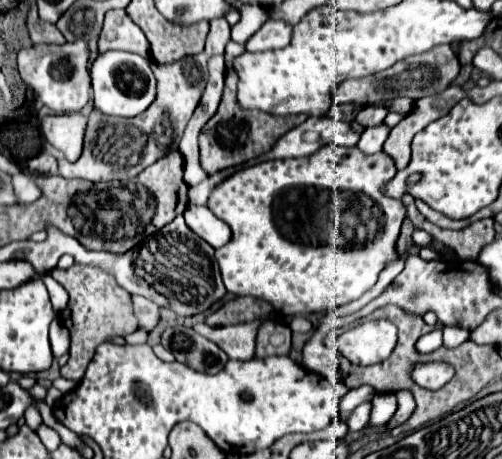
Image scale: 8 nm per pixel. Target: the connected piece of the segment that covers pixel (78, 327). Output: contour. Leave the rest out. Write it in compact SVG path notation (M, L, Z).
M73 264L69 270L53 270L51 276L69 292L69 304L59 314L61 322L67 326L71 334L69 362L61 368L61 376L79 383L99 344L107 342L113 336L125 338L127 334L133 334L139 328L139 324L133 314L131 294L125 288L121 288L115 282L115 276L105 272L103 268Z

